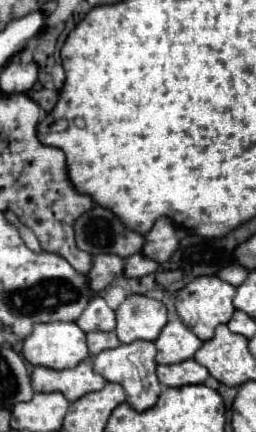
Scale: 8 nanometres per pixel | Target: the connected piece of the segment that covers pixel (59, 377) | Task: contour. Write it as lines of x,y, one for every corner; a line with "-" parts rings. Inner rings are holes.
83,360
69,370
37,366
31,374
31,384
35,392
61,392
69,402
75,402
89,392
101,390
105,386
105,378
93,372
91,362

